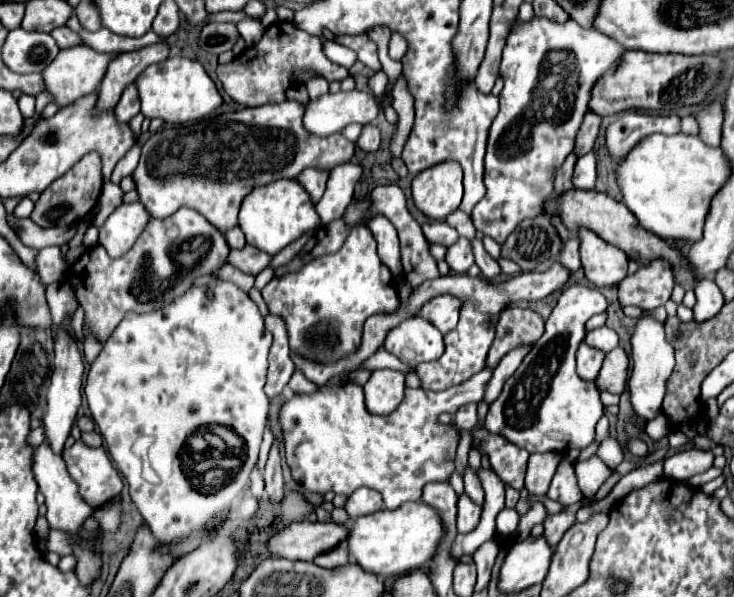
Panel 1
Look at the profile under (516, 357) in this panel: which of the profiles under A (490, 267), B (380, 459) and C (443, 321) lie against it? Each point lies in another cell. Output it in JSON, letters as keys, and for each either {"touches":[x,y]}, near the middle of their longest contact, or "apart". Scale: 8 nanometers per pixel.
{"A":"apart","B":{"touches":[486,384]},"C":"apart"}

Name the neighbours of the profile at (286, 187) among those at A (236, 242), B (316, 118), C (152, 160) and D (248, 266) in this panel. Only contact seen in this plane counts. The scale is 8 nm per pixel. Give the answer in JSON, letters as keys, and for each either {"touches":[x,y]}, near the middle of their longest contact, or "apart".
{"A":{"touches":[242,233]},"B":"apart","C":{"touches":[259,186]},"D":{"touches":[260,249]}}

